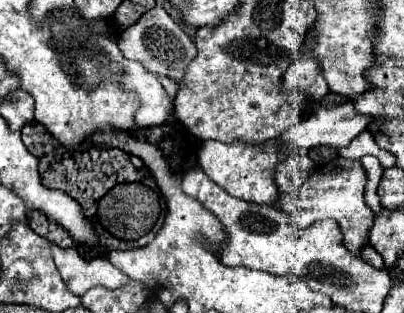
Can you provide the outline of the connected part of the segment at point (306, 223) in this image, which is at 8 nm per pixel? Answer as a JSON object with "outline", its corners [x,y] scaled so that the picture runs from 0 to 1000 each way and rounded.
{"outline":[[[859,505],[859,537],[829,537],[829,588],[814,594],[745,594],[730,607],[725,626],[691,620],[676,665],[700,671],[715,690],[715,716],[750,735],[765,728],[775,709],[800,696],[824,696],[849,748],[849,786],[884,824],[899,824],[899,792],[908,786],[908,748],[923,722],[923,677],[899,639],[899,601],[908,581],[908,550],[894,511]]]}

